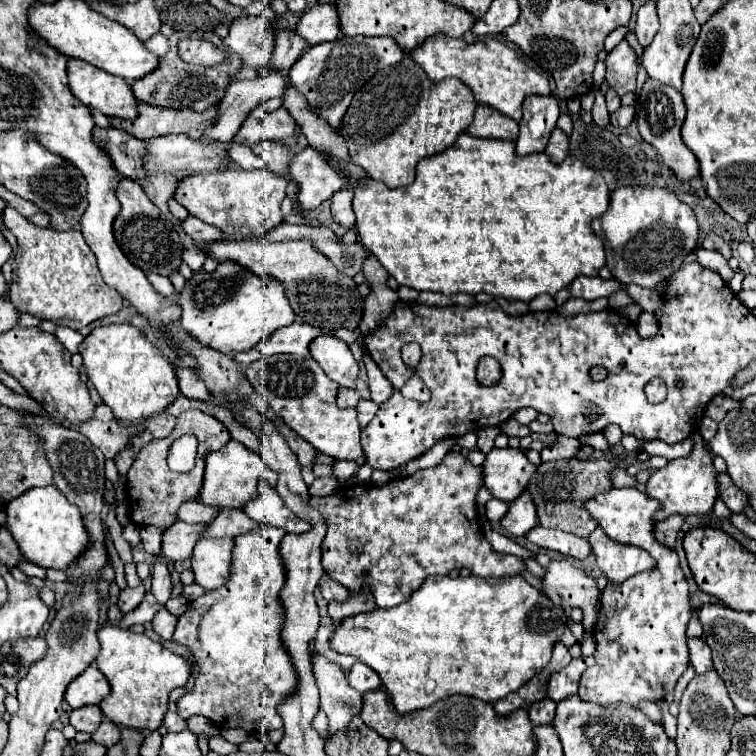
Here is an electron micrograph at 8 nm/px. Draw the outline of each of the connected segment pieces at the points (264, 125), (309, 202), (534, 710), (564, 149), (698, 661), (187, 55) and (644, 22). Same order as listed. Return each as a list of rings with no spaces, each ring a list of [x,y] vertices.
[[[260,105],[246,117],[234,141],[246,147],[254,147],[258,141],[264,141],[264,139],[284,141],[292,137],[294,131],[296,131],[296,121],[284,107],[276,111],[266,111],[266,107]]]
[[[306,147],[304,151],[300,151],[292,161],[290,161],[290,175],[296,179],[300,191],[298,191],[298,203],[302,213],[316,209],[322,201],[330,199],[336,191],[340,191],[340,187],[346,187],[346,179],[340,175],[338,169],[334,169],[320,151],[316,151],[314,147]]]
[[[548,697],[532,703],[532,707],[528,709],[530,719],[534,725],[550,725],[552,719],[556,717],[556,703]]]
[[[556,127],[556,129],[552,131],[552,135],[550,135],[550,141],[548,141],[544,153],[546,153],[552,161],[560,163],[560,161],[568,155],[568,135]]]
[[[688,639],[690,647],[690,663],[694,665],[694,671],[700,675],[704,671],[712,671],[712,655],[710,647],[702,639]]]
[[[182,39],[178,43],[178,51],[184,61],[198,63],[198,65],[216,65],[224,59],[224,53],[218,47],[198,39]]]
[[[646,1],[640,9],[638,9],[638,17],[636,17],[636,27],[634,33],[640,41],[640,45],[648,45],[652,41],[652,37],[658,31],[658,15],[656,15],[656,3],[654,1]]]

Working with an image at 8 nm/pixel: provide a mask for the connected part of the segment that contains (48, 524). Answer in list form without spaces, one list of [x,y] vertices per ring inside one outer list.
[[[54,485],[28,489],[24,495],[6,505],[6,515],[8,529],[22,555],[44,569],[68,569],[72,561],[76,561],[76,557],[80,557],[90,547],[90,535],[84,527],[80,509],[68,503],[68,499]]]

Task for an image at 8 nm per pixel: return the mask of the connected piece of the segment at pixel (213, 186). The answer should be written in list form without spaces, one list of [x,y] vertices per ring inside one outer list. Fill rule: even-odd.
[[[218,169],[208,173],[188,175],[178,183],[174,199],[188,209],[192,217],[214,225],[228,235],[238,237],[264,237],[278,223],[284,221],[280,203],[286,197],[288,179],[270,171],[244,171],[244,169]]]

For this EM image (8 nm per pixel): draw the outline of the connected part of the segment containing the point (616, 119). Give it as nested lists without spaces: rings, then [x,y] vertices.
[[[620,107],[618,111],[614,111],[610,115],[610,125],[618,127],[618,129],[624,129],[632,123],[632,119],[634,119],[634,107]]]

